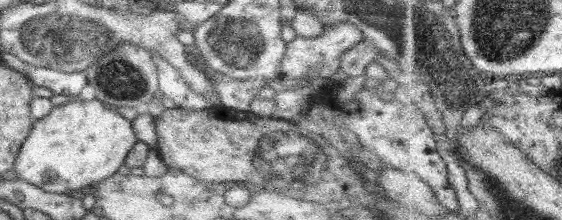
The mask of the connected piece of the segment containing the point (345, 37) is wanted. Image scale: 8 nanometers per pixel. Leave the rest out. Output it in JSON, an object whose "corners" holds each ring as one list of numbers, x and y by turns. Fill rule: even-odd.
{"corners":[[339,21,336,25,324,27,322,34,314,38,295,37,285,43,285,52,279,65,280,76,286,75,292,78,304,78,309,75,309,69,317,73,318,79,329,79,332,73,336,73,341,55,360,42,360,30,348,21]]}

